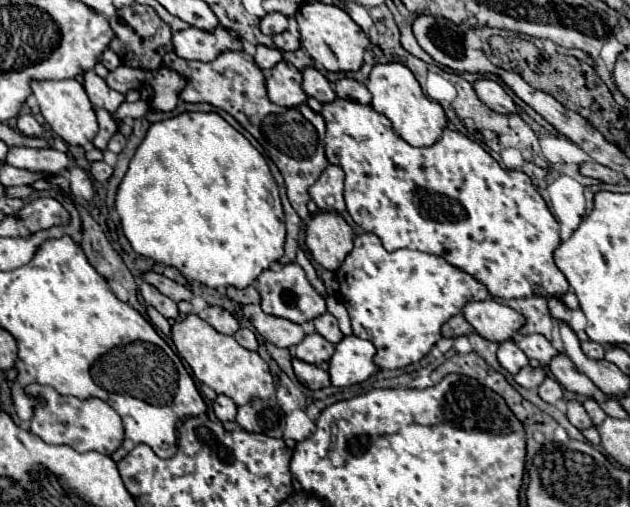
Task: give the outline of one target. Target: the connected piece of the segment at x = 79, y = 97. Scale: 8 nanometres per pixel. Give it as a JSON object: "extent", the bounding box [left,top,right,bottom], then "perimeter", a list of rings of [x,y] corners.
{"extent":[32,78,98,146],"perimeter":[[[74,78],[70,80],[46,80],[46,82],[32,82],[32,94],[38,100],[40,112],[44,120],[50,124],[50,128],[66,140],[70,146],[86,146],[94,140],[98,132],[94,106],[88,100],[88,94],[82,84],[78,84]]]}

